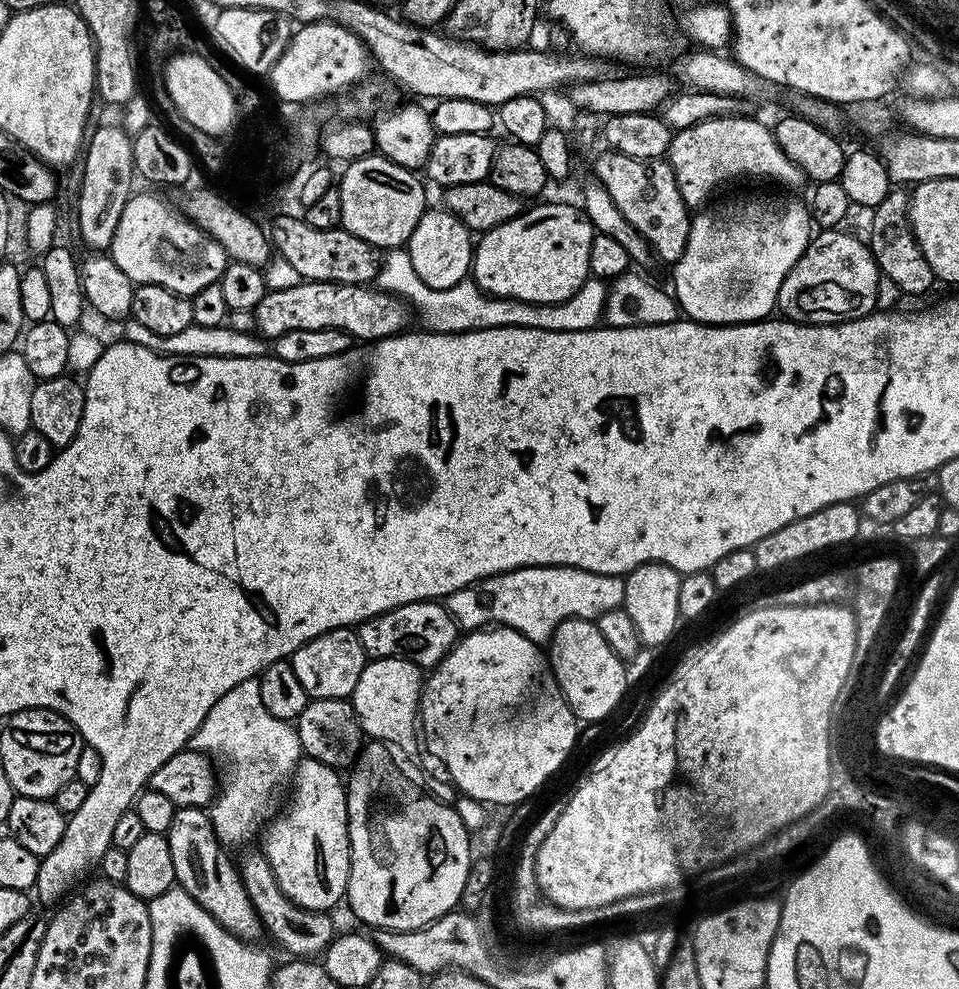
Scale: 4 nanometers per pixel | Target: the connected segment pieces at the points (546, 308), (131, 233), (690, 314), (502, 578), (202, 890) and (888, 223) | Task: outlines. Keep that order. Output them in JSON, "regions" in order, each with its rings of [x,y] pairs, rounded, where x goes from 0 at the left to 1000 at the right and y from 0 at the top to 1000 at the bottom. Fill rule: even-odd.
{"regions":[[[[420,250],[399,256],[396,276],[391,290],[397,295],[413,299],[429,309],[443,324],[447,333],[456,336],[493,336],[512,332],[560,332],[579,336],[602,336],[620,332],[627,327],[633,305],[635,288],[631,284],[614,281],[594,301],[581,307],[551,307],[546,303],[530,303],[526,299],[511,299],[489,281],[465,293],[453,293],[432,277],[428,269],[428,257]],[[434,310],[434,311],[433,311]]],[[[150,194],[147,198],[135,197],[131,208],[127,212],[127,220],[123,220],[123,233],[119,233],[119,241],[115,258],[117,264],[136,281],[139,287],[164,287],[173,289],[173,293],[181,293],[181,297],[190,297],[199,301],[215,289],[226,286],[234,276],[235,269],[240,266],[233,250],[210,233],[206,228],[189,216],[182,209],[179,210],[167,198],[157,198]]],[[[797,198],[794,202],[772,202],[769,206],[751,206],[748,210],[741,210],[727,213],[722,218],[722,228],[719,229],[719,237],[715,245],[715,253],[711,257],[711,261],[704,264],[702,270],[705,272],[701,275],[701,287],[705,290],[705,293],[703,292],[703,300],[705,306],[708,307],[708,314],[716,323],[725,324],[728,328],[786,328],[789,324],[802,323],[810,314],[809,302],[811,301],[811,293],[815,289],[820,277],[824,277],[828,265],[832,265],[832,261],[836,261],[843,244],[849,238],[849,225],[845,217],[844,207],[839,203],[837,206],[834,202],[825,202],[822,198]]],[[[541,574],[508,582],[496,590],[462,604],[461,610],[477,636],[495,637],[510,633],[535,635],[564,653],[576,646],[578,637],[594,625],[620,627],[651,610],[651,588],[645,582],[619,580],[606,574]]],[[[185,817],[173,844],[177,863],[181,867],[184,894],[197,902],[202,912],[213,917],[238,942],[255,952],[268,951],[267,948],[275,942],[271,925],[257,904],[247,875],[242,874],[237,866],[239,862],[224,845],[218,822],[212,817]]],[[[929,191],[921,204],[910,211],[905,248],[919,278],[925,284],[927,282],[947,299],[959,299],[966,296],[972,287],[975,288],[976,282],[947,228],[947,199],[948,195],[944,191]]]]}

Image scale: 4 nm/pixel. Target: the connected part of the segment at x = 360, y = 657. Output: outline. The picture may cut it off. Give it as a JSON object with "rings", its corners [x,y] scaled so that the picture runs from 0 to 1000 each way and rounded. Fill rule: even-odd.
{"rings":[[[353,635],[332,641],[332,645],[319,649],[302,664],[302,670],[311,690],[315,690],[315,695],[324,707],[361,708],[366,705],[369,694],[373,694],[373,686],[377,686],[377,677],[385,666],[377,657],[374,638]]]}

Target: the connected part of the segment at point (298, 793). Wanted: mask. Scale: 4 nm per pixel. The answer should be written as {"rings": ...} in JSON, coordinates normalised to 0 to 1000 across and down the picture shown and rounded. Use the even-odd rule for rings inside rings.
{"rings":[[[314,767],[311,780],[302,789],[304,806],[300,814],[295,814],[294,820],[278,830],[273,841],[275,857],[274,869],[284,878],[286,888],[298,904],[311,916],[321,922],[342,922],[350,913],[360,909],[365,888],[365,872],[367,871],[367,856],[363,846],[363,803],[360,790],[355,789],[356,782],[349,777],[340,775],[331,768]]]}

